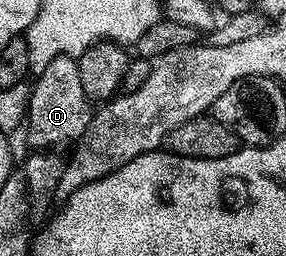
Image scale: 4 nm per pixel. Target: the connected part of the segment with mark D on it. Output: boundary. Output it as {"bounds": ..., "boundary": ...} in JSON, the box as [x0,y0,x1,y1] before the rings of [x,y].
{"bounds":[23,56,95,152],"boundary":[[[66,56],[51,60],[43,72],[36,75],[35,81],[37,83],[32,83],[27,117],[23,123],[23,130],[26,130],[26,134],[23,134],[24,141],[29,141],[33,145],[32,149],[37,152],[49,152],[61,148],[57,146],[68,147],[76,143],[95,113],[91,100],[83,92],[83,84],[79,81],[77,58]]]}

